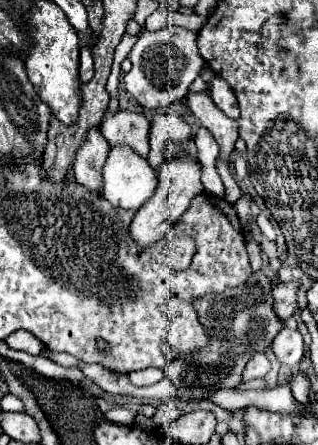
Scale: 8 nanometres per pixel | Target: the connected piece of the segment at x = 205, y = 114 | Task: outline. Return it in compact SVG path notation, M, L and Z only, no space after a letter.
M188 93L186 105L200 119L200 123L216 137L220 145L220 157L228 159L234 151L234 143L238 139L238 125L234 119L226 117L218 105L212 101L208 93Z

